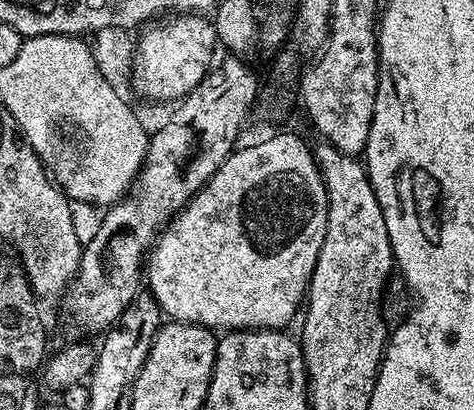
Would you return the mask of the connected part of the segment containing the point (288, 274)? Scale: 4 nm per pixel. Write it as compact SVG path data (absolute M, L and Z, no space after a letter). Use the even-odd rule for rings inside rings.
M272 135L261 143L252 143L249 147L241 146L233 150L228 160L217 169L214 177L194 198L172 218L172 222L156 236L146 256L146 287L161 312L169 320L178 323L198 323L202 327L217 329L227 333L230 331L274 331L287 328L288 322L301 310L308 294L308 283L314 273L314 265L318 261L318 253L322 249L322 241L326 241L326 221L328 220L328 198L322 173L316 164L316 156L311 146L307 147L296 135Z

